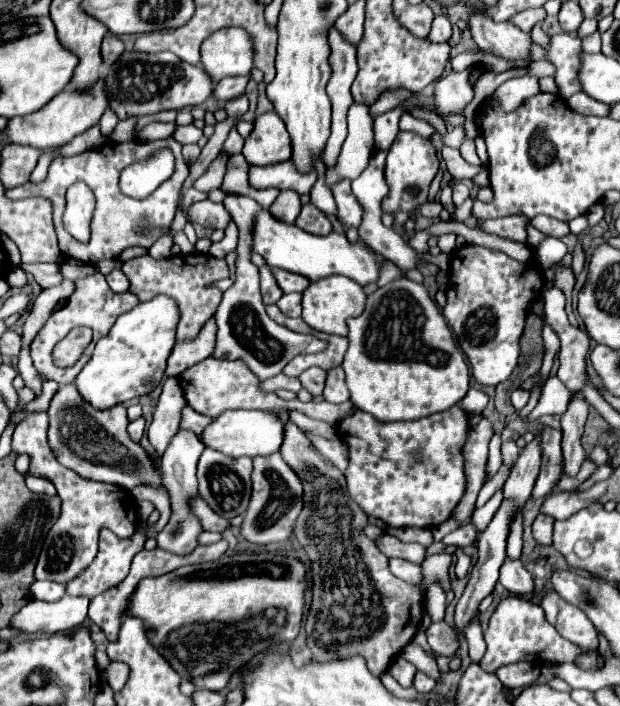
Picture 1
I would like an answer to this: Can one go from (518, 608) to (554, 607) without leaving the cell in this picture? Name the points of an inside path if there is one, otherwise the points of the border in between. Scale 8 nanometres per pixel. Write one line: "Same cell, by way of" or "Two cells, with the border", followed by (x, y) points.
Two cells, with the border (540, 603), (547, 622), (552, 624), (565, 640), (569, 640), (569, 642), (576, 644), (581, 650), (584, 650), (584, 653)

